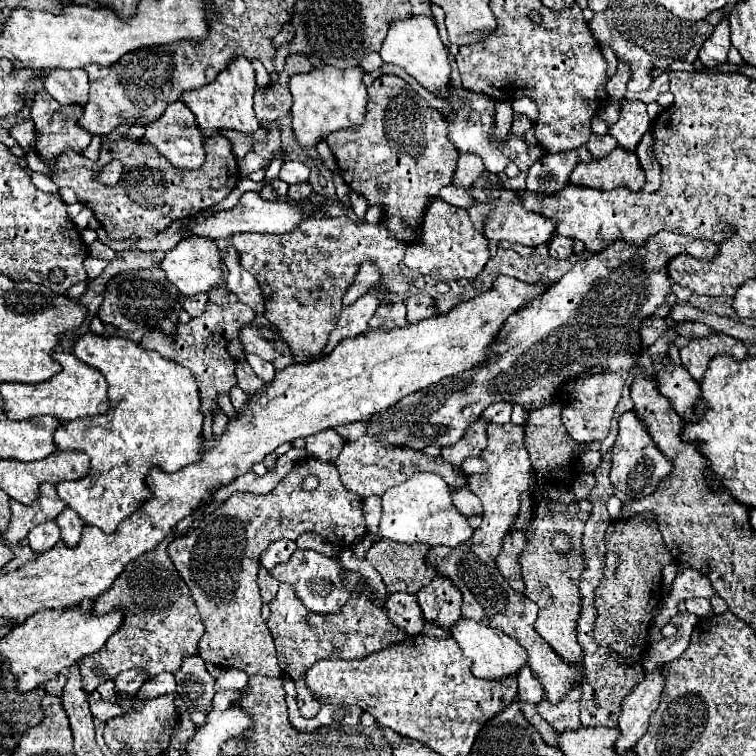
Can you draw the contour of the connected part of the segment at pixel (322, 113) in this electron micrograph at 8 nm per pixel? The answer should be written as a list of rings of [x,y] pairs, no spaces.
[[[333,65],[315,67],[309,73],[297,73],[289,79],[291,95],[293,95],[293,133],[301,147],[313,147],[321,137],[337,129],[357,127],[363,121],[365,105],[367,105],[367,89],[363,85],[365,71],[361,67],[353,69],[337,69]]]

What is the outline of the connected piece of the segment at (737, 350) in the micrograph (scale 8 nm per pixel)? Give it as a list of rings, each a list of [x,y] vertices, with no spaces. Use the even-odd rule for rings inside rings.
[[[713,333],[709,337],[699,337],[691,339],[683,349],[681,349],[681,363],[683,367],[691,373],[695,381],[701,381],[711,359],[717,355],[727,355],[735,361],[747,359],[747,345],[739,339],[733,339],[723,333]]]

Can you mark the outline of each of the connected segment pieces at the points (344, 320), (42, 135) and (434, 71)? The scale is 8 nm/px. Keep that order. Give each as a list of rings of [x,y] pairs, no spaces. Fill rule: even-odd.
[[[367,293],[367,297],[359,297],[353,305],[347,305],[341,309],[341,317],[337,321],[337,327],[333,329],[329,343],[325,345],[323,353],[327,355],[329,351],[335,349],[335,345],[347,337],[357,337],[361,333],[365,333],[369,329],[369,319],[373,317],[373,313],[377,311],[377,305],[381,305],[381,301],[373,295]]]
[[[41,91],[33,97],[31,119],[35,121],[35,131],[37,131],[35,149],[43,161],[55,161],[65,151],[83,153],[89,147],[93,135],[87,129],[81,129],[81,125],[77,125],[81,113],[83,113],[81,105],[59,105],[47,91]]]
[[[411,15],[403,21],[393,21],[393,25],[389,27],[389,33],[381,45],[379,55],[385,63],[395,63],[395,65],[403,67],[411,77],[415,77],[433,95],[443,95],[443,89],[451,79],[451,67],[449,67],[449,59],[447,59],[449,53],[447,53],[445,45],[441,43],[437,25],[431,17]]]

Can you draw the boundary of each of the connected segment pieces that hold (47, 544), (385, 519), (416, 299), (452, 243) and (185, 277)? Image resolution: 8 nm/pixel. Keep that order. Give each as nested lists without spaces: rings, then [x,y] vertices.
[[[45,521],[37,527],[33,527],[33,531],[29,531],[27,539],[35,553],[43,553],[59,541],[59,527],[55,521]]]
[[[415,473],[405,483],[389,489],[389,493],[385,493],[381,499],[383,513],[379,523],[379,539],[391,539],[399,543],[419,541],[431,547],[435,545],[457,547],[473,535],[467,517],[457,513],[457,509],[451,503],[449,485],[445,485],[443,477],[435,473]]]
[[[411,295],[405,299],[405,307],[407,307],[407,321],[409,323],[419,323],[427,317],[431,317],[435,313],[433,307],[433,299],[425,297],[425,295]]]
[[[435,197],[433,201],[429,201],[425,209],[419,241],[413,241],[407,245],[403,263],[415,273],[429,275],[433,279],[473,281],[489,259],[491,259],[491,253],[487,247],[487,239],[473,227],[467,211],[461,207],[453,207]]]
[[[187,237],[179,241],[171,251],[165,253],[165,257],[159,261],[159,269],[165,271],[167,281],[173,283],[181,295],[197,295],[197,293],[207,293],[213,287],[225,285],[223,273],[221,273],[221,255],[215,245],[215,241],[205,239],[205,237]]]

